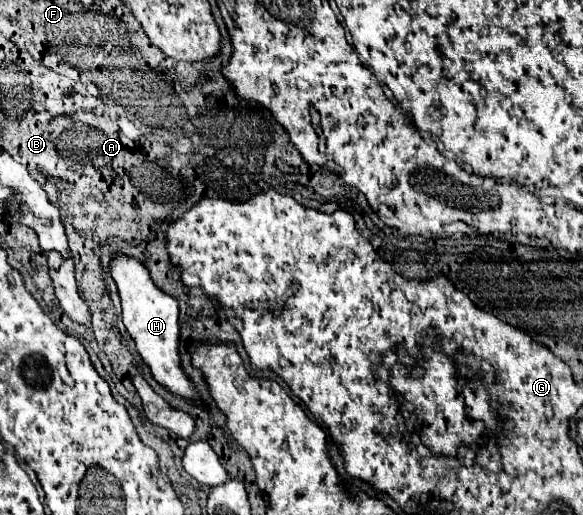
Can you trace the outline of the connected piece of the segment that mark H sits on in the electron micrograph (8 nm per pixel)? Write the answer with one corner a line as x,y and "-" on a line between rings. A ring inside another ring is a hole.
114,254
110,262
112,278
118,286
120,300
122,300
122,320
136,342
136,350
142,356
142,360
148,364
152,378
166,388
170,394
176,394
184,400
192,400
200,406
202,398
188,378
188,374
182,370
182,360
180,360
180,326
178,326
178,304
172,296
160,292
156,284
152,284
152,278
148,276
148,270
138,262
128,256

